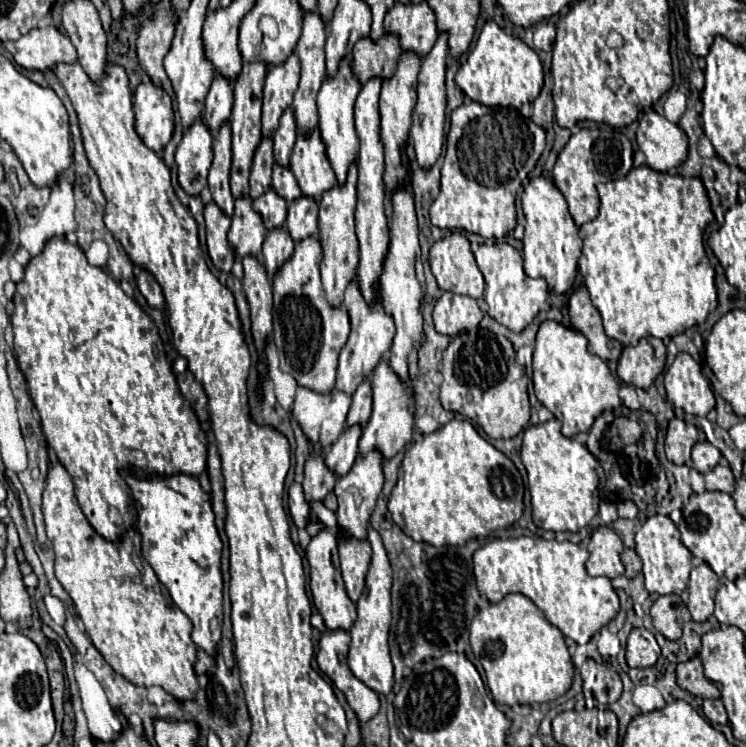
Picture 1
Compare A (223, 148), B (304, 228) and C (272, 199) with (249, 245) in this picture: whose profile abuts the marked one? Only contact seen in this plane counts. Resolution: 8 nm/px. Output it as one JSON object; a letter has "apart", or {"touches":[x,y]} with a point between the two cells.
{"A":{"touches":[233,207]},"B":"apart","C":{"touches":[260,215]}}

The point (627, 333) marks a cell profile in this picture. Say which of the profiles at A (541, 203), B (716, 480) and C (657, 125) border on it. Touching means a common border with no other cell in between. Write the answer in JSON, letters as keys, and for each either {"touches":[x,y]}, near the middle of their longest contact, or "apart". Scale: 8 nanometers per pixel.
{"A":{"touches":[581,248]},"B":"apart","C":{"touches":[658,171]}}

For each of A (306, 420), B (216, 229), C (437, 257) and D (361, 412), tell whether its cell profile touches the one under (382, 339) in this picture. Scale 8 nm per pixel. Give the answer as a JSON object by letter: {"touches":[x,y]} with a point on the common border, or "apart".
{"A":{"touches":[343,391]},"B":"apart","C":"apart","D":{"touches":[360,383]}}

